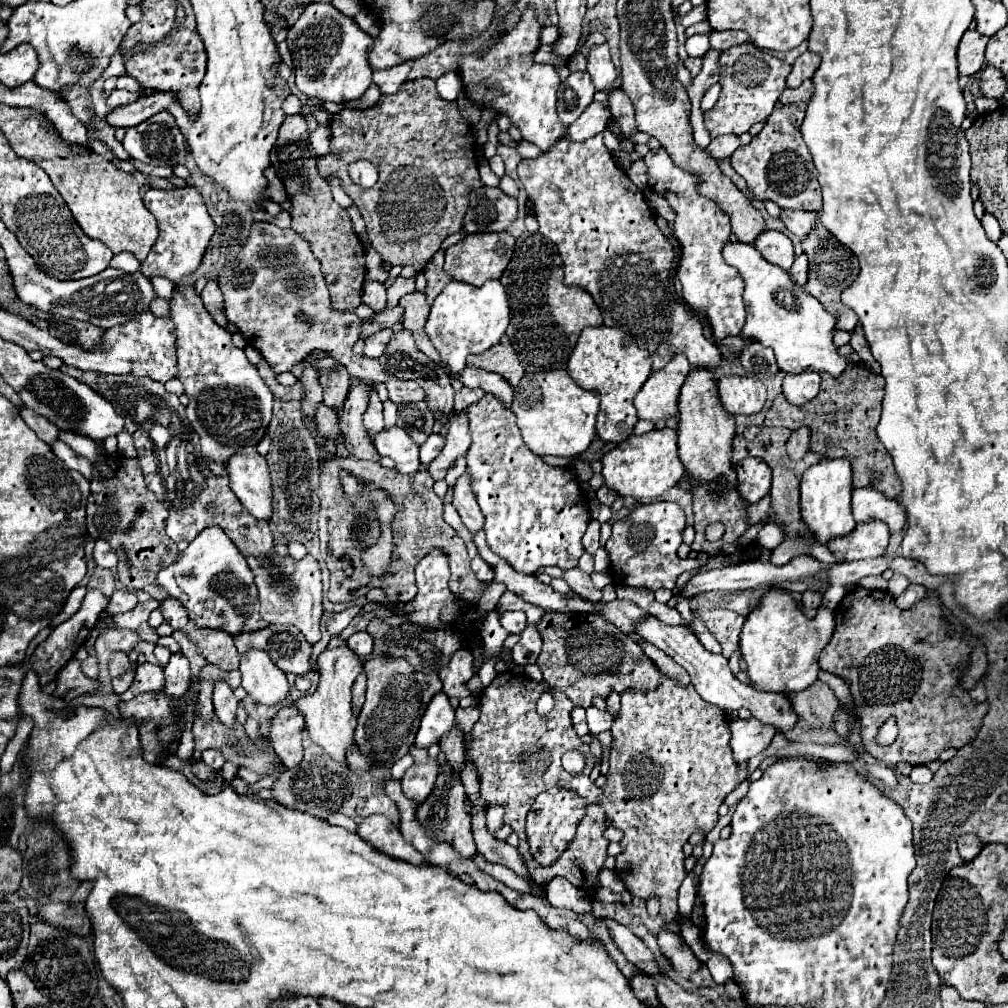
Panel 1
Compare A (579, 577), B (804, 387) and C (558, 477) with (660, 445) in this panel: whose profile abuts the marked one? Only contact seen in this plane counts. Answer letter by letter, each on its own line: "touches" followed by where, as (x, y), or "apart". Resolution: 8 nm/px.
A: apart
B: apart
C: apart

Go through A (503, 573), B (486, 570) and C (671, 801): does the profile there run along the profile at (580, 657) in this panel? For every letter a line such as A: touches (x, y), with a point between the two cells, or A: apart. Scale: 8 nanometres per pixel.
A: touches (573, 611)
B: apart
C: touches (644, 691)

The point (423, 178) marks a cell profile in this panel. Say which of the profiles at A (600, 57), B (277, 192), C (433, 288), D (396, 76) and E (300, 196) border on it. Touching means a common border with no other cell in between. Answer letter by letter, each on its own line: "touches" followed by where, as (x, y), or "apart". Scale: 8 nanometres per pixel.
A: apart
B: apart
C: touches (428, 261)
D: touches (397, 91)
E: touches (318, 169)

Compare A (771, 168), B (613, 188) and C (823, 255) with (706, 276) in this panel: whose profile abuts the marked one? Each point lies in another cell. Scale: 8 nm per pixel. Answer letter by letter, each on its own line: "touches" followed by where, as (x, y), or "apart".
A: apart
B: touches (687, 305)
C: apart

